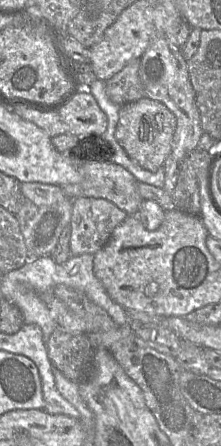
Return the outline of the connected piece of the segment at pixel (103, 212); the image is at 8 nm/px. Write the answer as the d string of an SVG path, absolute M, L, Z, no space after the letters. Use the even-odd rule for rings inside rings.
M93 197L72 199L71 256L95 254L128 214L112 202Z

